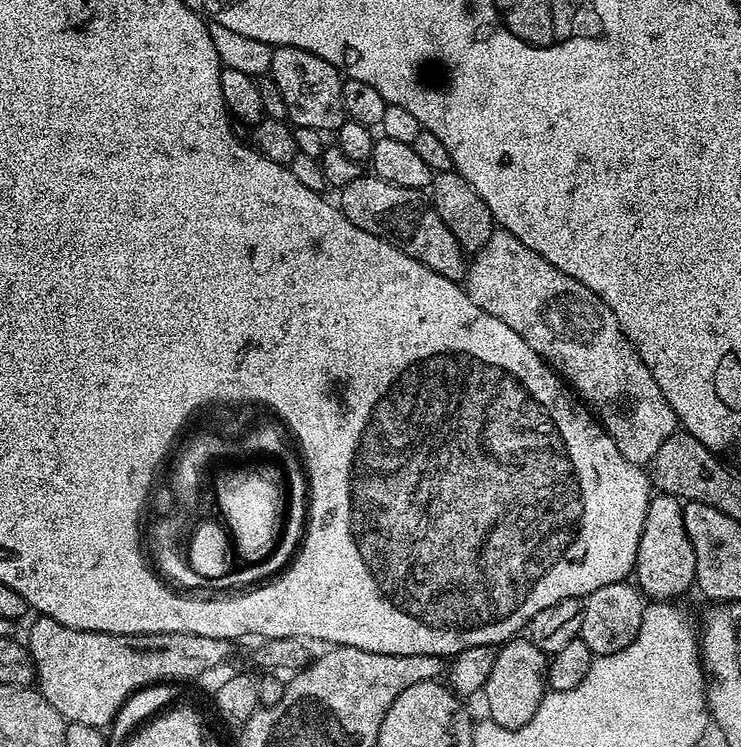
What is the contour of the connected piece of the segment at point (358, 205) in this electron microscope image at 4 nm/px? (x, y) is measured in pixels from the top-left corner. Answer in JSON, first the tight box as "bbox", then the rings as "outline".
{"bbox":[338,174,469,282],"outline":[[[361,174],[354,178],[354,182],[339,189],[338,196],[339,211],[358,230],[366,230],[366,234],[384,240],[402,254],[434,270],[434,274],[442,274],[442,278],[460,282],[467,277],[469,261],[464,249],[450,234],[442,218],[438,218],[429,197],[421,189],[394,186],[390,182],[379,180],[375,174]]]}

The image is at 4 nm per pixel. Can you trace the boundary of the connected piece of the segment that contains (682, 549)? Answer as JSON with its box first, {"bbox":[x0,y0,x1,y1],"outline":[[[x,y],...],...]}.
{"bbox":[634,494,696,602],"outline":[[[656,494],[648,501],[646,522],[638,542],[634,583],[652,602],[672,602],[696,582],[694,546],[686,534],[684,509],[675,496]]]}

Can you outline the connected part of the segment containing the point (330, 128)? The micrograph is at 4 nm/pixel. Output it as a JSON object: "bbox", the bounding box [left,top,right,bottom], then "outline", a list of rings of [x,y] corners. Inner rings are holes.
{"bbox":[270,44,346,134],"outline":[[[282,44],[273,47],[270,62],[272,80],[282,90],[282,102],[286,102],[287,119],[295,127],[312,127],[323,134],[335,133],[346,119],[342,106],[342,86],[344,80],[340,69],[330,62],[302,50],[298,46]]]}

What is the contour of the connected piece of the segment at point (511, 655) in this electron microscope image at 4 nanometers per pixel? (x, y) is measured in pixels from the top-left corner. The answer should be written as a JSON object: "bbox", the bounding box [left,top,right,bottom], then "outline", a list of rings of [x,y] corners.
{"bbox":[482,638,549,730],"outline":[[[527,638],[505,640],[496,648],[494,670],[490,670],[490,678],[486,678],[486,686],[482,689],[482,697],[488,703],[487,719],[494,721],[506,730],[518,730],[534,718],[542,698],[546,694],[546,677],[549,657],[534,642]]]}

